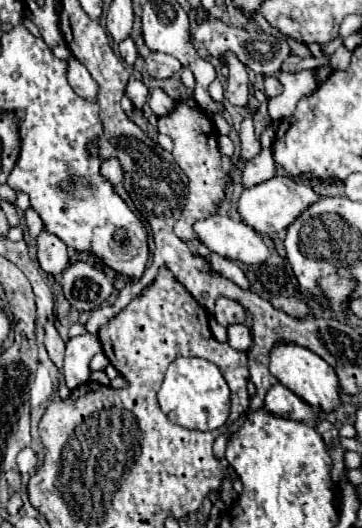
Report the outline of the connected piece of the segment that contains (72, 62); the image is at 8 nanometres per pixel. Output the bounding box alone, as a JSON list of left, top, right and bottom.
[67,57,99,103]

